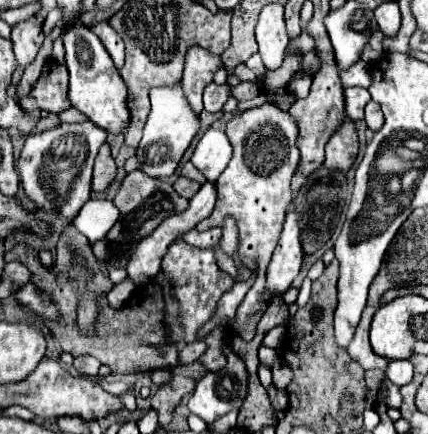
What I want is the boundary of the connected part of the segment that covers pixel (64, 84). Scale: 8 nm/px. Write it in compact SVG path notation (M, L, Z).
M48 60L42 68L38 82L24 96L18 96L18 104L26 112L46 110L52 114L60 114L70 108L68 100L68 70L64 64Z

